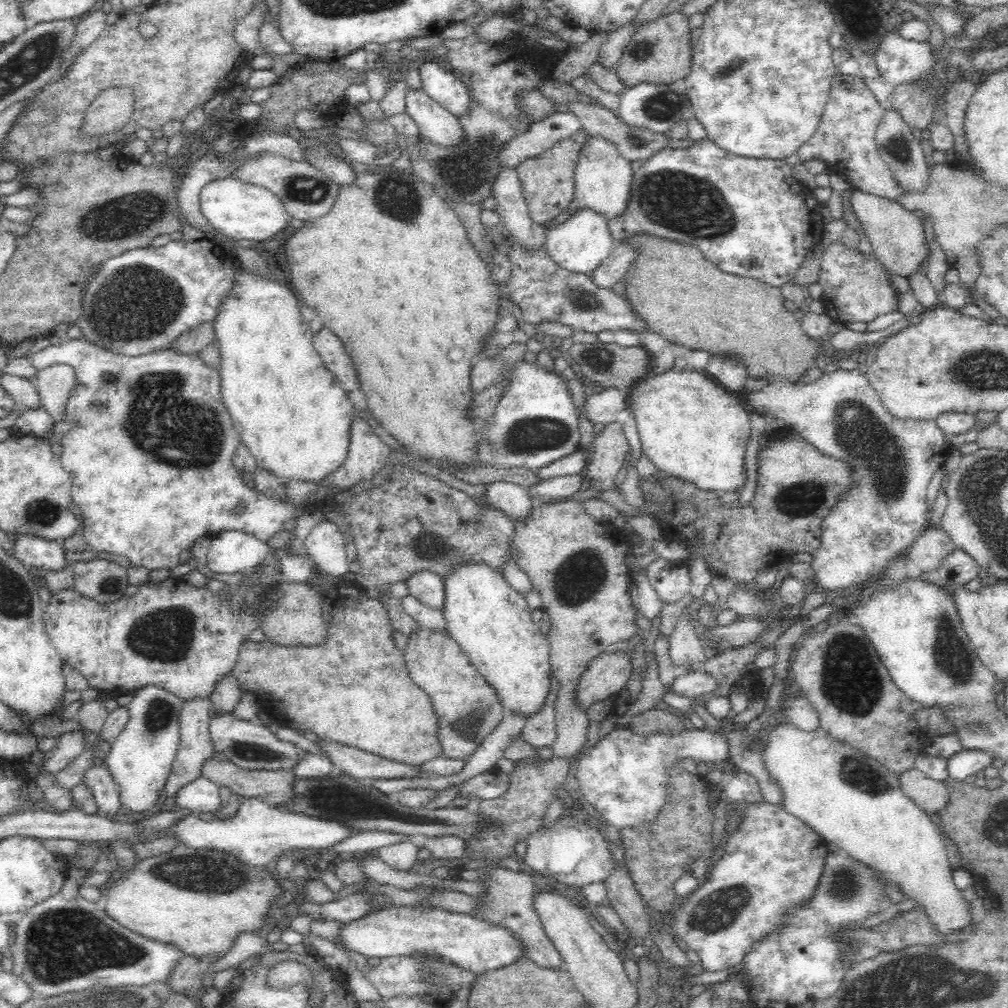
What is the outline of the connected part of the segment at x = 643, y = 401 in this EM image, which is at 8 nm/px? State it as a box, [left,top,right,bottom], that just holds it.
[629,369,751,494]

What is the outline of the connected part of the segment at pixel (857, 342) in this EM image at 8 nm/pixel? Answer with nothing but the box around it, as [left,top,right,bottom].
[828,320,902,352]

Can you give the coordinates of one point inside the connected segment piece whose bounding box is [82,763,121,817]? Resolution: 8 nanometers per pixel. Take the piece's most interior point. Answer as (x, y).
(98, 778)

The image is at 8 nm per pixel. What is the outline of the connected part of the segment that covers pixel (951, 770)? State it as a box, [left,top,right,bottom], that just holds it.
[947,749,996,781]

